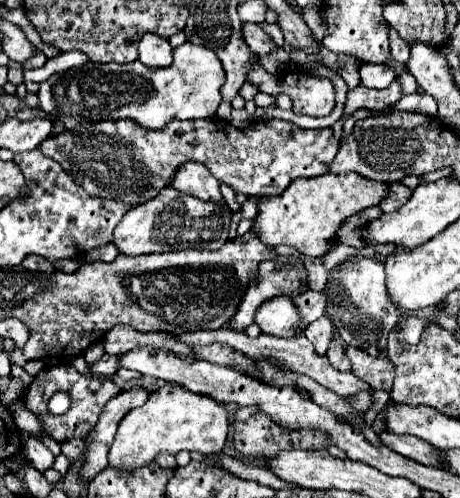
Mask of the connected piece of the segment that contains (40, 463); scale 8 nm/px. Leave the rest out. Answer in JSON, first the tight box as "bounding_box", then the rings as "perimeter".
{"bounding_box":[25,437,55,473],"perimeter":[[[29,437],[27,441],[25,441],[25,455],[27,455],[27,459],[43,473],[43,471],[47,471],[47,469],[51,469],[53,467],[53,461],[55,461],[55,455],[39,441],[39,439],[35,439],[35,437]]]}

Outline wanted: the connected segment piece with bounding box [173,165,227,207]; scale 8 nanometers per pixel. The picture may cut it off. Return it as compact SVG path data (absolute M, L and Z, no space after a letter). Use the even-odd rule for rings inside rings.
M183 165L177 171L177 177L173 179L173 187L177 191L193 195L201 201L209 201L209 203L227 207L221 191L219 191L219 181L203 165Z

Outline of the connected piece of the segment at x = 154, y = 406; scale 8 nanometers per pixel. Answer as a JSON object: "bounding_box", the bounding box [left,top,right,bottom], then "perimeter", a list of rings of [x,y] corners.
{"bounding_box":[109,383,229,469],"perimeter":[[[165,383],[153,391],[143,407],[129,411],[119,423],[119,431],[109,451],[109,465],[115,469],[137,469],[155,459],[157,453],[169,451],[199,451],[205,455],[221,453],[227,443],[229,415],[223,403],[213,397],[193,393],[181,385]]]}

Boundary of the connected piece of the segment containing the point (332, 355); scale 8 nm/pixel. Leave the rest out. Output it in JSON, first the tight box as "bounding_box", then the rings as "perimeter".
{"bounding_box":[327,339,351,371],"perimeter":[[[337,339],[331,341],[329,351],[327,351],[327,359],[329,359],[329,363],[331,363],[337,371],[351,371],[351,363],[349,363],[349,359],[345,357],[343,345],[341,345]]]}

